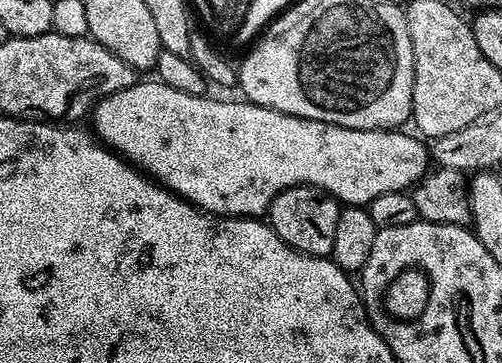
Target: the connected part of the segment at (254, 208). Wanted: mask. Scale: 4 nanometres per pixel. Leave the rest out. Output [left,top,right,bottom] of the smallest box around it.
[92,78,432,217]

